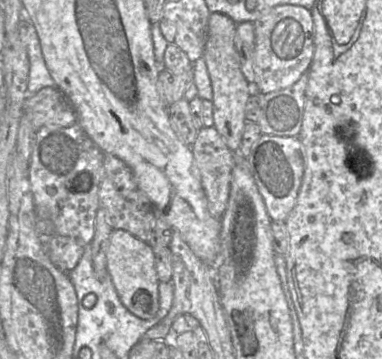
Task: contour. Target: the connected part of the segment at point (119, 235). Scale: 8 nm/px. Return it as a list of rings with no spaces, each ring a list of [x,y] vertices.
[[[113,229],[106,252],[107,271],[122,304],[135,316],[147,320],[159,310],[159,280],[152,247],[128,231]]]

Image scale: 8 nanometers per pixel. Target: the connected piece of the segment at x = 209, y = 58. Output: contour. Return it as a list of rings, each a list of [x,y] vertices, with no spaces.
[[[213,12],[209,16],[207,39],[202,58],[204,59],[212,86],[213,127],[231,151],[238,151],[246,121],[245,106],[248,98],[256,91],[240,69],[240,59],[235,48],[236,24],[227,15]]]

